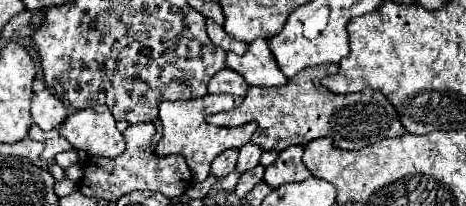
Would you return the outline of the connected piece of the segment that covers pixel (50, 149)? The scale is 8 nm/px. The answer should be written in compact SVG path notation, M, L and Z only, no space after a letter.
M31 126L31 130L29 130L29 138L31 140L39 140L39 142L43 142L45 144L45 150L41 152L41 158L43 160L53 160L59 152L65 152L65 150L71 150L73 146L59 134L59 130L49 130L49 132L45 132L45 130L41 130L39 126Z

